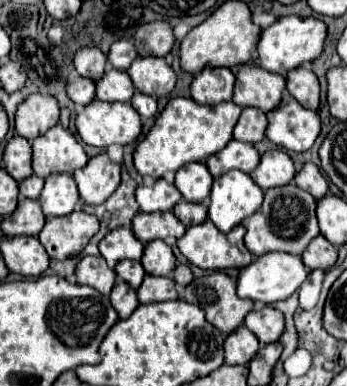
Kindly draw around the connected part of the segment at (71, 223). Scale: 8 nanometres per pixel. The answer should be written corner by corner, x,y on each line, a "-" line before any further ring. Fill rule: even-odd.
71,212
67,216
49,218
39,234
39,242
47,250
49,258
67,260
79,256
97,230
97,218
85,212

